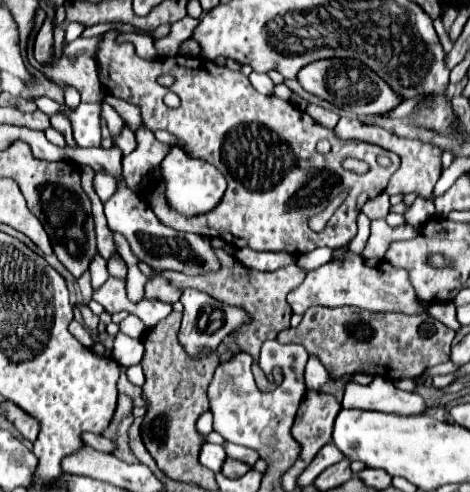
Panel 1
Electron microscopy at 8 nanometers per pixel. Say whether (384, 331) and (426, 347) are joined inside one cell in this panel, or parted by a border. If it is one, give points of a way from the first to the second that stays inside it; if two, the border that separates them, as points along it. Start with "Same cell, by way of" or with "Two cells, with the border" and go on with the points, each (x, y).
Same cell, by way of (400, 357)

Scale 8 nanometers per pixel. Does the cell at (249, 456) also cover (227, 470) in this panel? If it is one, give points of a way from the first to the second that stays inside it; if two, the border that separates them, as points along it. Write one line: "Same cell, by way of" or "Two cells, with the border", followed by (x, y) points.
Two cells, with the border (227, 457), (233, 458), (234, 460), (240, 462), (245, 462), (246, 464), (249, 464), (252, 467)

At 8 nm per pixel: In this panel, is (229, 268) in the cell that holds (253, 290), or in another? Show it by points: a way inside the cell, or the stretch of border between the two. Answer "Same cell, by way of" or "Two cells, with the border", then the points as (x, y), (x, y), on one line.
Same cell, by way of (239, 280)

